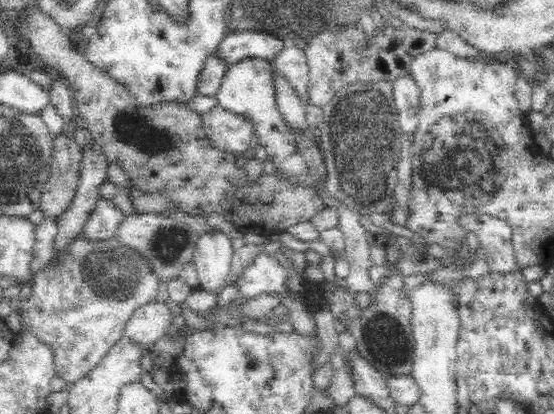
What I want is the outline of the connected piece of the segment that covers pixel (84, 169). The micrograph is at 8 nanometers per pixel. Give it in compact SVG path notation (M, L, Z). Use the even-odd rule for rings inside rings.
M89 137L85 143L77 144L79 144L79 154L81 154L81 159L79 159L79 175L77 175L77 187L75 187L75 195L71 199L71 205L55 219L57 235L53 239L51 257L49 257L49 261L47 261L47 265L44 268L46 273L57 273L59 268L62 268L67 252L72 248L76 239L80 237L85 224L89 221L93 211L96 210L96 207L103 199L99 187L108 180L109 161L103 145L94 137Z

